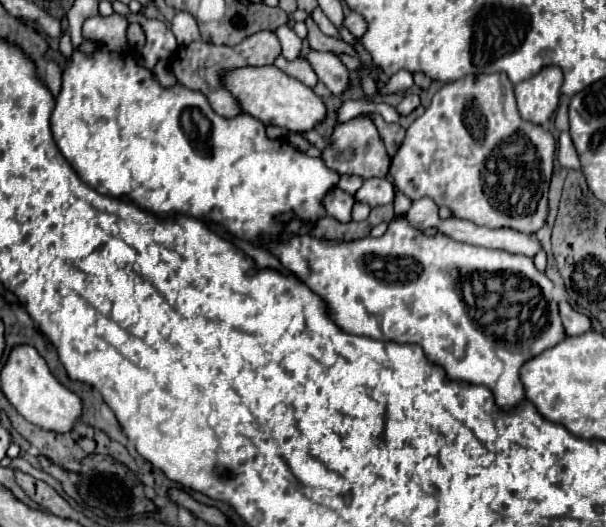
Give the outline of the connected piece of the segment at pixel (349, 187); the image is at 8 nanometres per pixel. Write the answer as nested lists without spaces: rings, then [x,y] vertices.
[[[342,175],[342,177],[340,177],[340,181],[338,181],[338,187],[340,187],[340,189],[344,189],[346,193],[350,193],[350,195],[354,195],[354,193],[360,189],[360,185],[362,185],[362,179],[360,179],[360,177],[356,177],[356,175],[352,175],[352,177]]]

